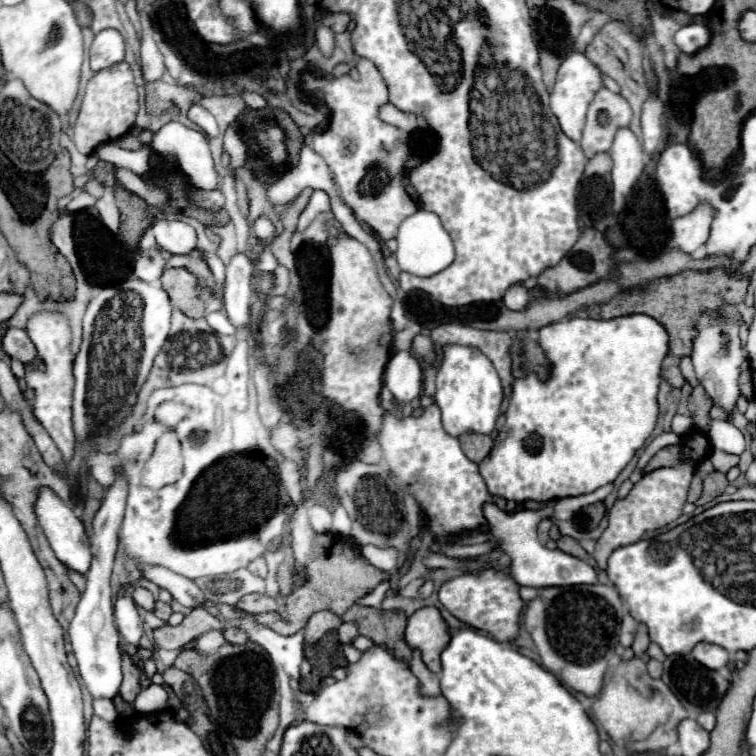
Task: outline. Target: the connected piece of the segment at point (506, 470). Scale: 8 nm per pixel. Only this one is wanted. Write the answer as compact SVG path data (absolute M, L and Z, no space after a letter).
M628 314L628 316L618 316L618 318L610 318L610 320L594 320L594 318L564 318L564 322L554 322L548 324L544 328L538 330L540 338L538 344L542 346L548 362L552 364L552 372L548 380L540 380L538 374L526 374L522 378L516 378L512 384L512 392L510 392L510 400L508 400L508 410L506 410L506 424L504 428L498 432L498 436L494 438L494 446L490 450L490 454L478 464L480 466L480 474L488 484L490 494L502 496L506 500L514 500L514 502L524 502L524 500L536 500L540 504L548 502L548 500L558 500L558 498L566 498L566 496L580 496L580 494L588 494L594 492L596 488L614 482L616 476L622 472L622 468L632 460L632 456L644 446L646 438L652 434L656 420L658 420L658 386L660 386L660 366L662 360L668 352L668 332L666 328L654 320L648 314Z

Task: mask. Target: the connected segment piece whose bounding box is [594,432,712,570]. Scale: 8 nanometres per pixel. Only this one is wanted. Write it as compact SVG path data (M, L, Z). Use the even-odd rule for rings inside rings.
M690 432L684 438L684 442L686 444L682 444L682 454L680 454L678 464L674 464L670 468L658 468L650 474L644 474L640 478L640 482L634 484L630 494L624 500L616 500L616 504L610 508L608 528L602 532L600 540L596 542L596 550L594 550L594 558L602 570L606 568L608 556L616 548L638 542L644 536L644 532L664 528L666 524L674 522L682 514L682 506L686 504L686 494L688 494L690 480L694 476L694 470L704 458L708 458L708 454L712 450L704 432Z

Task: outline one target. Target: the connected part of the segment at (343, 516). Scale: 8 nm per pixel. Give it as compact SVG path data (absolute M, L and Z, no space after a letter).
M336 506L334 508L334 512L332 512L332 532L334 534L340 534L340 536L348 536L350 534L350 518L348 518L348 514L346 514L346 510L344 510L344 506Z

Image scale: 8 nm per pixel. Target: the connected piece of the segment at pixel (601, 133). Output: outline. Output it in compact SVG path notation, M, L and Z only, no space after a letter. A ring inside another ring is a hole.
M602 88L588 108L586 124L582 130L580 146L586 158L592 158L600 152L608 152L614 140L614 132L622 124L628 126L630 118L632 110L628 102L620 94L612 94L608 88Z

